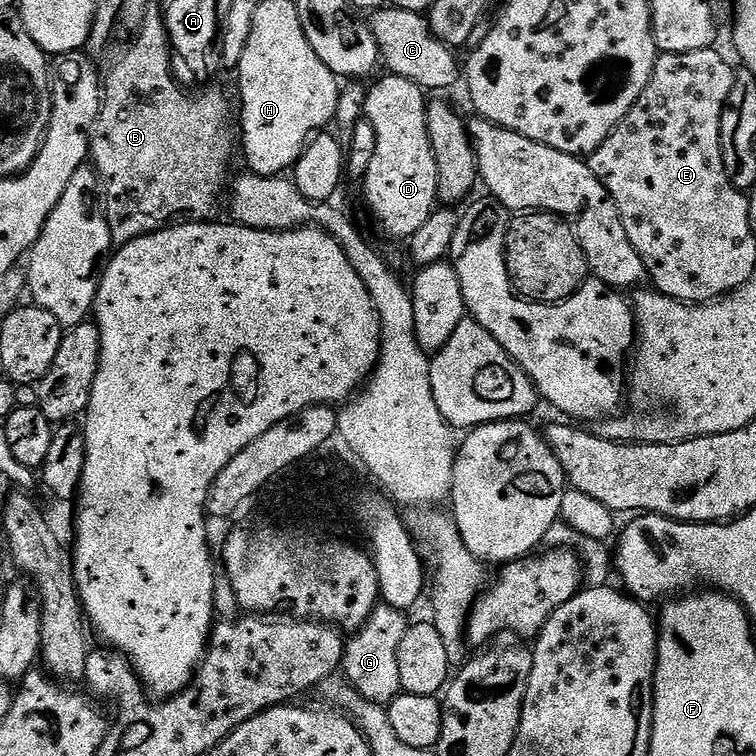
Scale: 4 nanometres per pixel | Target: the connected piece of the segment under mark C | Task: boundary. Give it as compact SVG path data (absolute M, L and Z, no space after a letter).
M385 6L371 13L370 27L380 58L391 75L401 76L414 82L419 88L448 88L456 79L461 79L462 64L456 61L457 54L432 33L429 21L421 13Z

